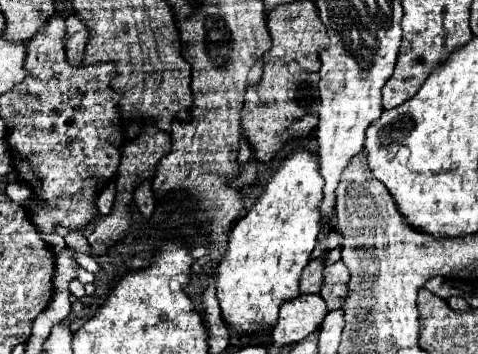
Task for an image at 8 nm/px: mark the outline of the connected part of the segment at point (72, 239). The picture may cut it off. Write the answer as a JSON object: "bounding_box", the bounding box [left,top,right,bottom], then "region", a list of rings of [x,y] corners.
{"bounding_box":[65,228,90,252],"region":[[[74,228],[65,236],[66,246],[78,252],[88,252],[90,244],[84,236],[84,228]]]}

